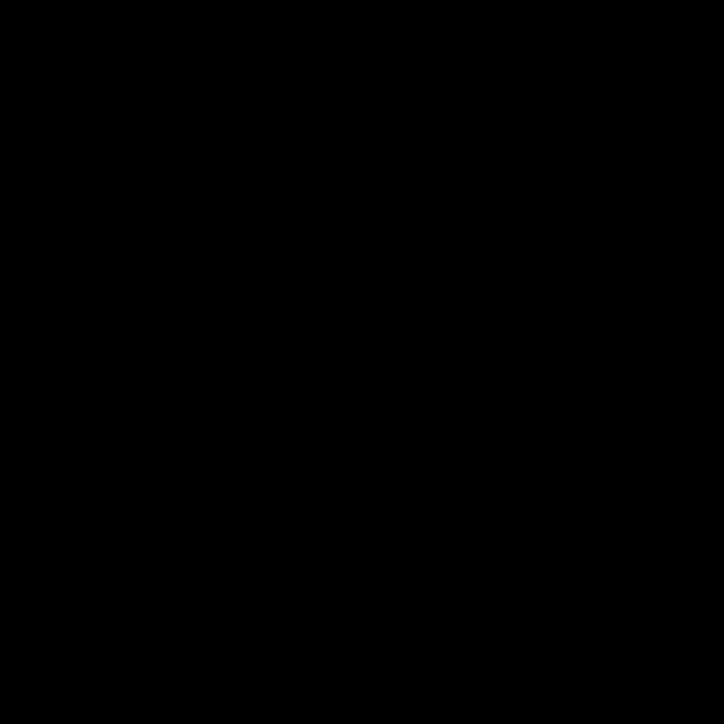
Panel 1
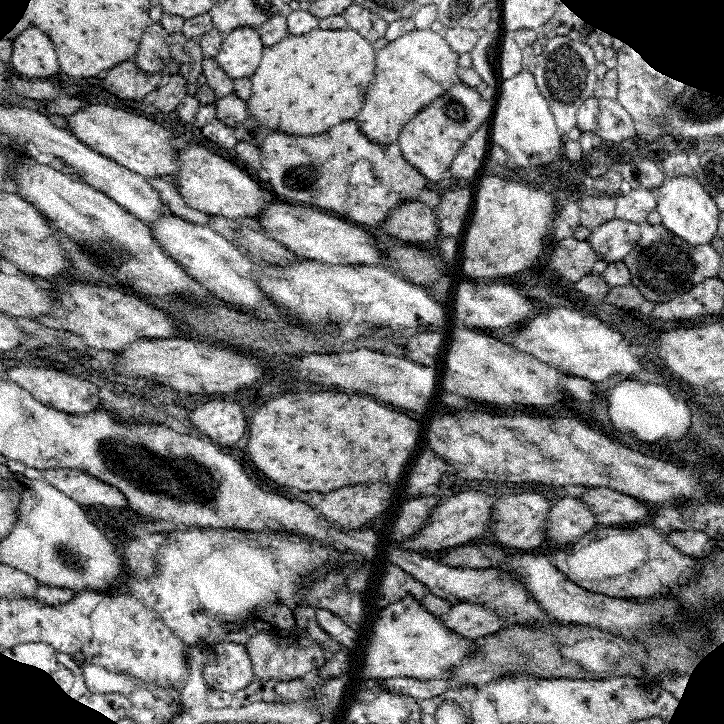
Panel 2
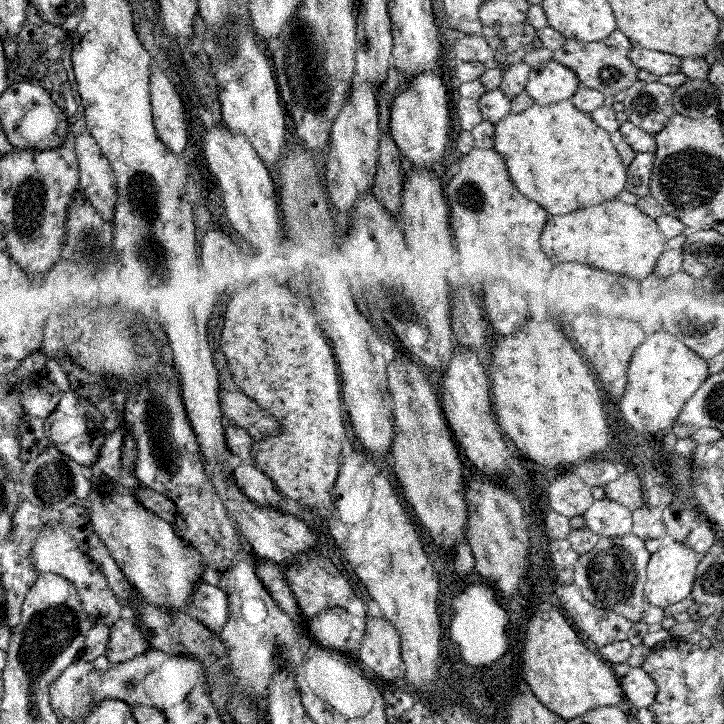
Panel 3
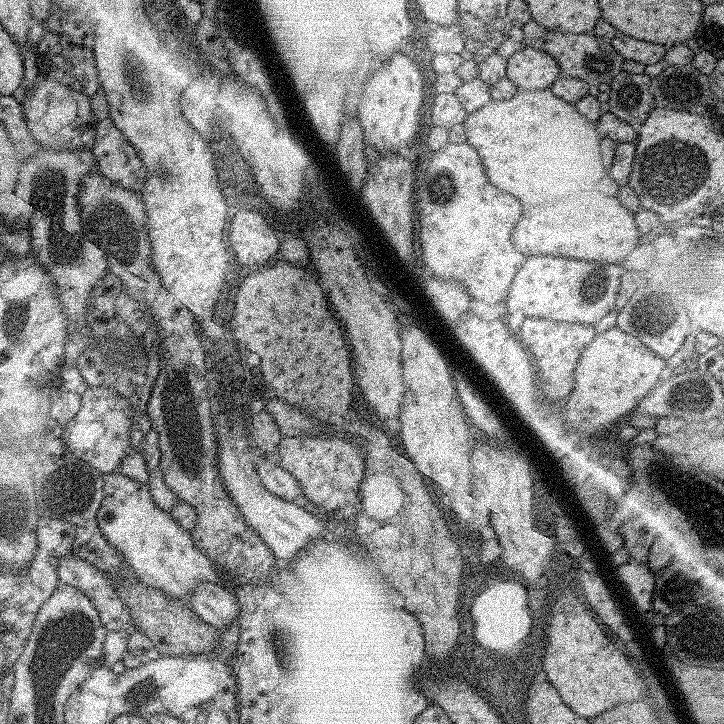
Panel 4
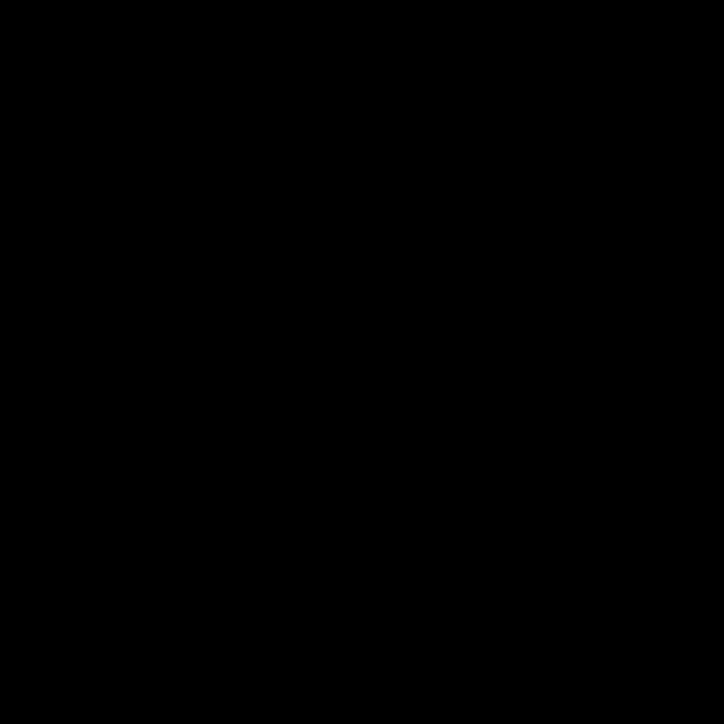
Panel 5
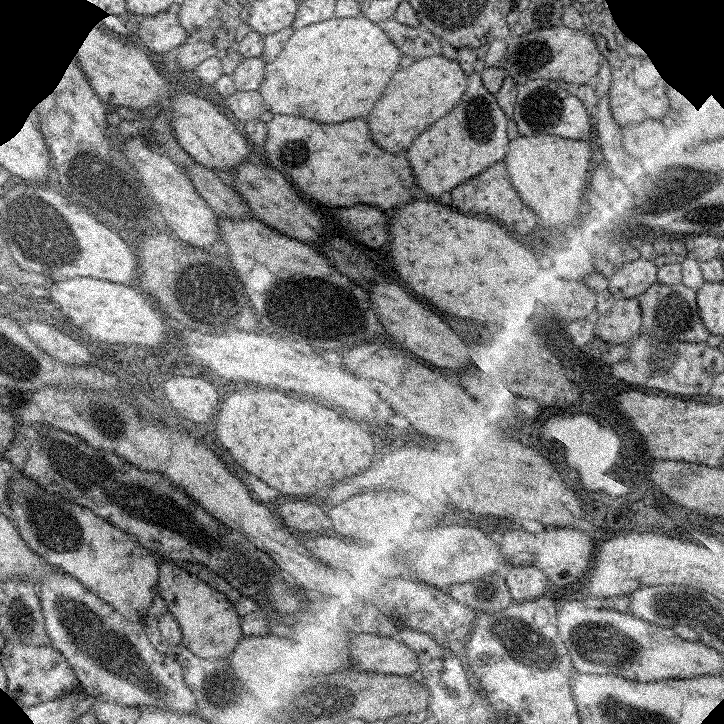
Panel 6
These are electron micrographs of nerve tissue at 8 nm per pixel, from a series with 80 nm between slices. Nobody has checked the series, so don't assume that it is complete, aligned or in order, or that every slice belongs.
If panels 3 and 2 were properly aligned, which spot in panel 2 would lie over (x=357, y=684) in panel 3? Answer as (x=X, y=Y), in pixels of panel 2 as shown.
(x=620, y=541)

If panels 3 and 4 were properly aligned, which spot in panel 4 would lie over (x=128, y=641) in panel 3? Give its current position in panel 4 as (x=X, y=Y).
(x=142, y=651)

